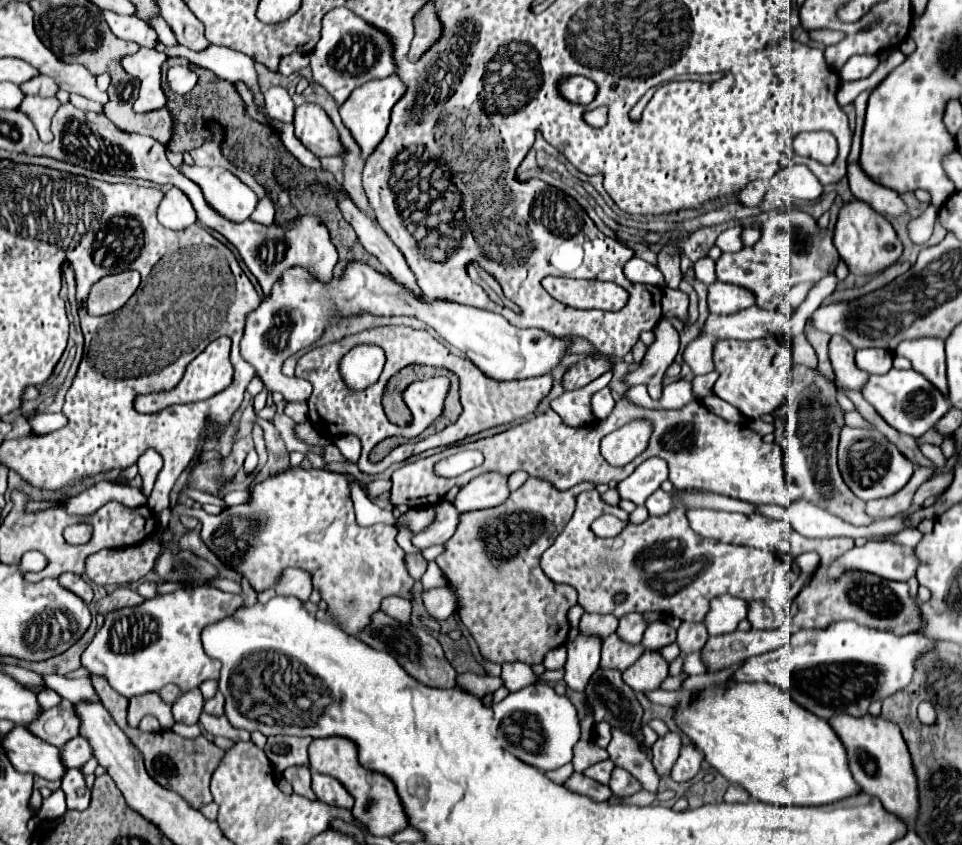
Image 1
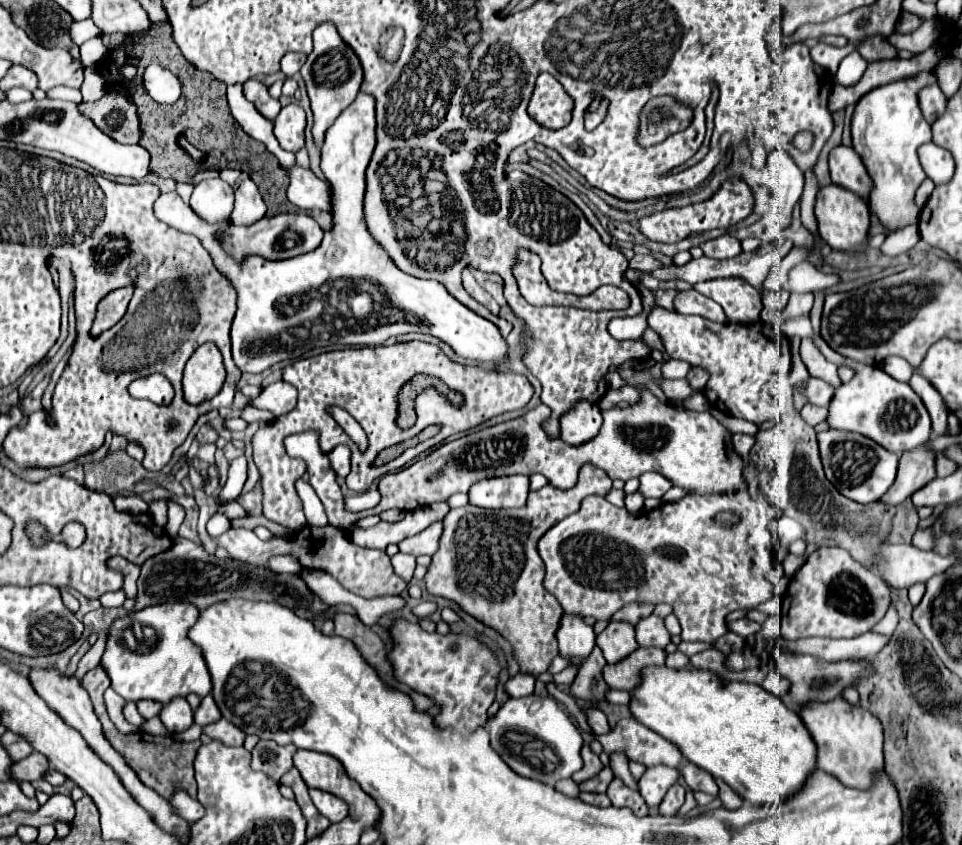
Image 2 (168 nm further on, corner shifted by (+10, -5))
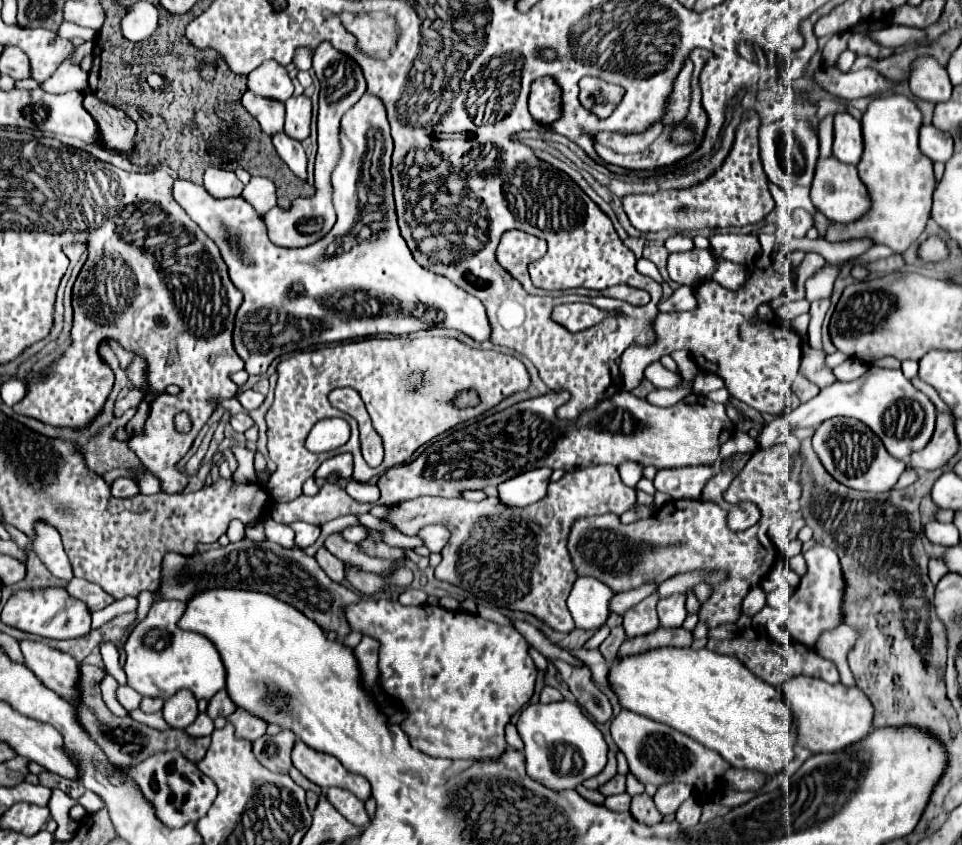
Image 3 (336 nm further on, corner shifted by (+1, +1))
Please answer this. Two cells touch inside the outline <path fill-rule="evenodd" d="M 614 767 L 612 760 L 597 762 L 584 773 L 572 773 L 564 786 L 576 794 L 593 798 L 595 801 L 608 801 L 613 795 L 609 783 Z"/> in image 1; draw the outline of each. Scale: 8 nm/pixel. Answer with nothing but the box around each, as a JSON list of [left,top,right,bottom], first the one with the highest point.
[[583,760,615,785],[564,772,613,801]]

